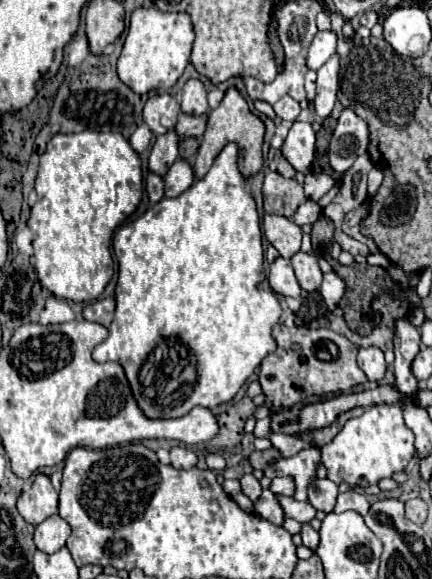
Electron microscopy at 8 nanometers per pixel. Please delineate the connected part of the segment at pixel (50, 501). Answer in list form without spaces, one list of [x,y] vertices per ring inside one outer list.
[[[36,475],[32,487],[18,497],[18,513],[32,525],[58,513],[58,493],[46,475]]]

